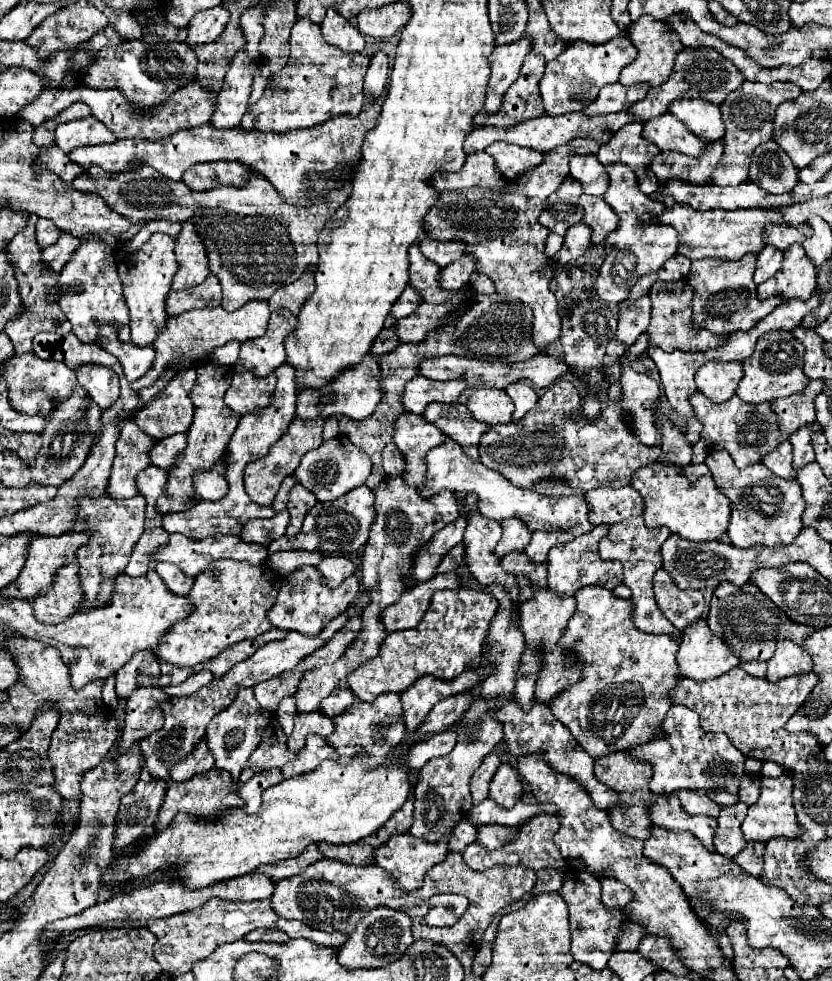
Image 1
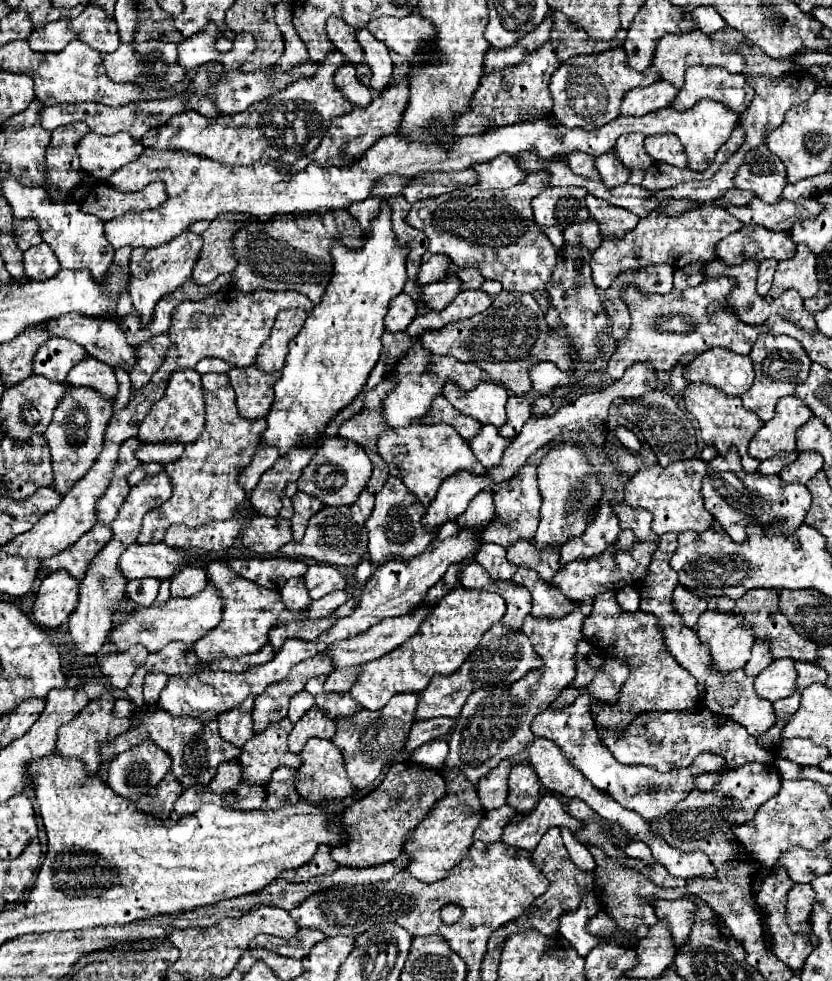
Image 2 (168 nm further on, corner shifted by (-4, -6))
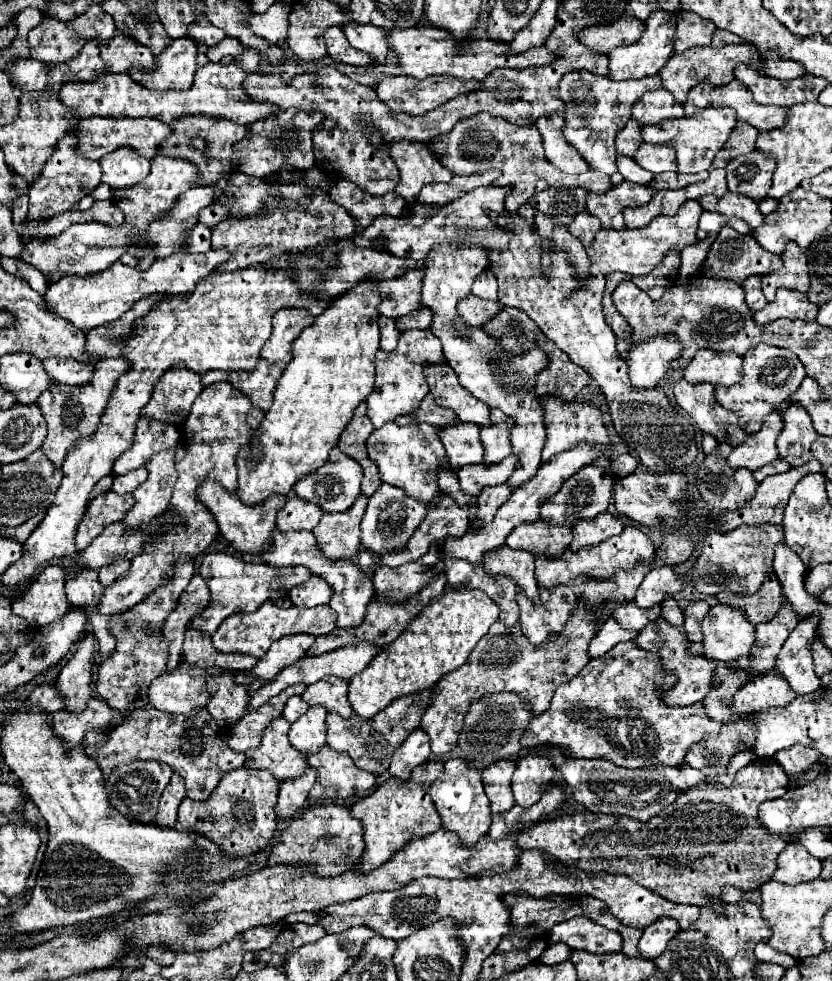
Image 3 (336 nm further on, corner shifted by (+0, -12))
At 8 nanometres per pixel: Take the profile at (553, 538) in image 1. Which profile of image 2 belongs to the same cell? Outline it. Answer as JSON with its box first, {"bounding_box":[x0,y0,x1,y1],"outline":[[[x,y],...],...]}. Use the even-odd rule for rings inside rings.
{"bounding_box":[533,441,601,549],"outline":[[[569,441],[559,447],[553,447],[537,467],[537,477],[539,477],[539,491],[543,497],[541,505],[541,521],[537,527],[537,533],[533,537],[533,545],[537,549],[547,549],[547,547],[561,547],[565,545],[571,537],[583,535],[583,513],[591,509],[591,505],[597,507],[601,493],[601,483],[595,477],[597,471],[593,465],[587,463],[583,457],[581,449]]]}

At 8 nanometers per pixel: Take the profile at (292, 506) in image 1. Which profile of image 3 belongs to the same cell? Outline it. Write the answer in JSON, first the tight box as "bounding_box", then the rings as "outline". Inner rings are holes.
{"bounding_box":[277,497,323,531],"outline":[[[301,497],[287,499],[285,507],[277,513],[277,527],[281,531],[311,531],[323,517],[321,507],[317,507],[311,501],[305,501]]]}

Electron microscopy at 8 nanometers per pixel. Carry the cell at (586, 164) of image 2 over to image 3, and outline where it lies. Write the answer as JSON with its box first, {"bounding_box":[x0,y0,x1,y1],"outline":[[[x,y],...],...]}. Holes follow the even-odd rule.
{"bounding_box":[535,113,589,173],"outline":[[[545,113],[535,121],[535,127],[543,135],[545,155],[551,165],[555,165],[565,173],[583,173],[589,169],[583,157],[579,157],[577,151],[563,137],[565,127],[563,113]]]}

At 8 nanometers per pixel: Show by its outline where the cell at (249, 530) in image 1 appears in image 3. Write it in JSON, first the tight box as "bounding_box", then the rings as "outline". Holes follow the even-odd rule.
{"bounding_box":[197,479,287,555],"outline":[[[205,479],[197,487],[197,499],[213,513],[221,535],[227,535],[227,541],[233,545],[233,549],[239,553],[249,553],[249,555],[257,555],[267,549],[271,533],[275,529],[275,515],[287,501],[287,499],[267,499],[267,501],[259,503],[259,507],[247,507],[241,503],[241,499],[237,495],[229,493],[213,479]]]}

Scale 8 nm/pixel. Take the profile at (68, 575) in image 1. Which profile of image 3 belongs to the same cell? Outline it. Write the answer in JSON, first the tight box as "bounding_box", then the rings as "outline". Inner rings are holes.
{"bounding_box":[13,567,71,625],"outline":[[[45,567],[25,593],[13,601],[15,615],[23,617],[29,625],[47,625],[63,617],[71,607],[65,599],[65,571],[61,567]]]}

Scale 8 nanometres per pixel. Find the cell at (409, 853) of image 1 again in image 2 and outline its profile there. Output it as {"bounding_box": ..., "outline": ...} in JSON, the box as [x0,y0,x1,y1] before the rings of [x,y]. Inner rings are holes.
{"bounding_box":[403,769,485,881],"outline":[[[455,769],[445,777],[447,795],[431,809],[425,821],[411,831],[411,839],[403,845],[403,855],[409,857],[405,871],[409,871],[419,881],[439,881],[467,855],[471,847],[471,833],[477,829],[479,821],[485,817],[485,809],[479,805],[477,789]]]}

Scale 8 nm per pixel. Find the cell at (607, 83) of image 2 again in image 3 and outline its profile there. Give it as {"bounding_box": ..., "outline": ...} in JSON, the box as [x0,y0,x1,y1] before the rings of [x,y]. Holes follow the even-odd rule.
{"bounding_box":[561,71,659,175],"outline":[[[589,71],[567,73],[561,79],[561,99],[565,103],[565,139],[579,151],[591,169],[607,175],[615,173],[615,137],[631,119],[633,103],[647,91],[659,89],[659,75],[645,77],[639,81],[613,81],[609,77],[591,75]]]}

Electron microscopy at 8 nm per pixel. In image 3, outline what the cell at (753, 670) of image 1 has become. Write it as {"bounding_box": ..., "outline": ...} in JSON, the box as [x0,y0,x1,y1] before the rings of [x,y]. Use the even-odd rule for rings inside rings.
{"bounding_box":[751,601,801,671],"outline":[[[783,601],[771,621],[757,625],[757,639],[751,647],[751,663],[755,671],[771,671],[775,667],[775,659],[783,643],[799,621],[801,619],[791,603]]]}

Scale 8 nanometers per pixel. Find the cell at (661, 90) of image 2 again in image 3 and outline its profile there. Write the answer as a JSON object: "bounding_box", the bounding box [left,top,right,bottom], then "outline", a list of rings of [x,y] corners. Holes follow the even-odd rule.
{"bounding_box":[633,89,685,125],"outline":[[[657,89],[647,95],[643,95],[643,101],[637,101],[633,105],[633,119],[643,125],[655,125],[667,119],[679,119],[685,117],[683,105],[675,103],[669,91]]]}

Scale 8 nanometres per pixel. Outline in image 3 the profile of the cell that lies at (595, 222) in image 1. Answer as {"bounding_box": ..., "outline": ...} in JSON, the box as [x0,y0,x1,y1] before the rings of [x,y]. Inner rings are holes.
{"bounding_box":[587,181,655,227],"outline":[[[623,181],[613,185],[607,193],[589,193],[587,195],[587,211],[591,211],[597,219],[601,219],[603,227],[615,227],[617,219],[623,217],[625,207],[641,207],[651,201],[655,189],[651,185],[639,185]]]}

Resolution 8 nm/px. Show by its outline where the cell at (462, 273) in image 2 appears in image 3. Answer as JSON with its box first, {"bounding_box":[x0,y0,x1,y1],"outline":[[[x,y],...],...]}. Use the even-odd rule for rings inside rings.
{"bounding_box":[421,245,549,487],"outline":[[[435,245],[425,259],[425,275],[423,275],[423,291],[421,291],[421,307],[433,311],[431,333],[443,345],[443,357],[449,367],[457,373],[459,381],[465,389],[479,401],[489,407],[499,407],[513,421],[511,429],[511,447],[513,455],[519,457],[515,465],[515,473],[509,483],[513,487],[529,481],[541,463],[541,449],[545,445],[545,427],[543,427],[543,409],[539,397],[533,393],[537,385],[537,375],[549,367],[549,357],[541,349],[531,349],[525,353],[509,353],[505,351],[495,337],[485,333],[481,327],[467,325],[455,305],[463,295],[471,293],[471,285],[475,277],[487,269],[487,253],[479,245]]]}

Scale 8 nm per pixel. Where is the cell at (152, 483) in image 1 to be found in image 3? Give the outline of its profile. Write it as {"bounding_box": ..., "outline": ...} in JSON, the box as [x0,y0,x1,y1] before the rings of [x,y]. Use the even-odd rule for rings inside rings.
{"bounding_box":[111,467,147,495],"outline":[[[139,467],[139,469],[135,469],[135,471],[131,471],[131,473],[123,475],[123,477],[115,477],[111,491],[117,491],[121,495],[123,493],[133,493],[145,479],[147,479],[147,469]]]}

